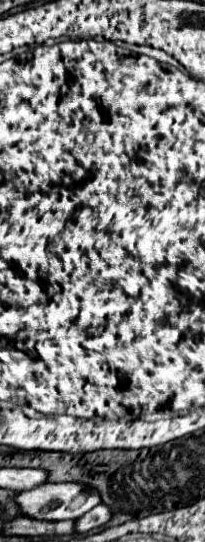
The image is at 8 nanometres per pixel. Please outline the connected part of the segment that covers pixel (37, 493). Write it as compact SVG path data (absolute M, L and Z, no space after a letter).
M44 483L38 485L36 489L18 493L16 503L22 507L22 515L58 521L58 519L78 519L82 517L82 513L102 503L102 499L98 497L96 489L84 489L84 485Z

